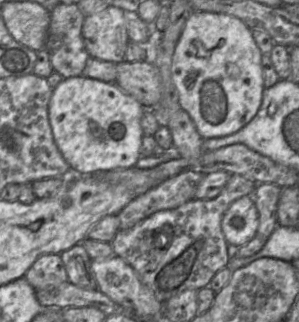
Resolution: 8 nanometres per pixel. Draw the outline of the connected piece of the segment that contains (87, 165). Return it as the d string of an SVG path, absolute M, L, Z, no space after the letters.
M83 75L64 78L52 91L48 120L54 142L73 173L91 173L134 167L141 157L143 136L141 119L145 107L116 83L107 83Z

